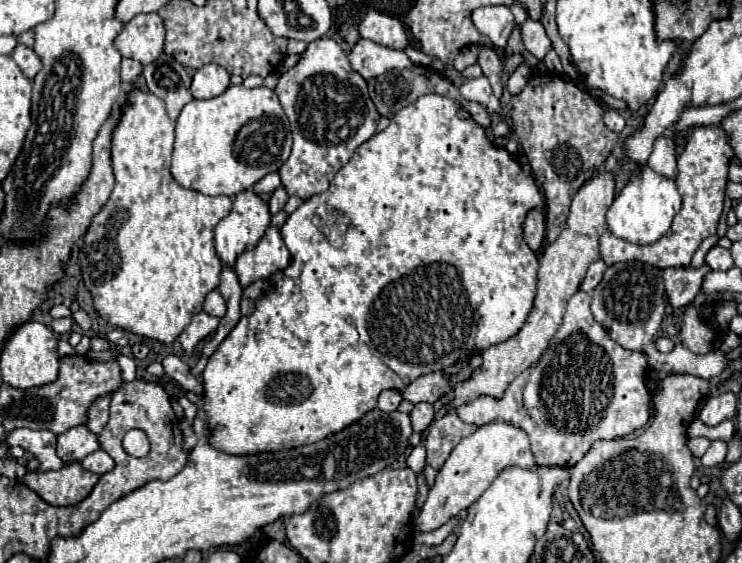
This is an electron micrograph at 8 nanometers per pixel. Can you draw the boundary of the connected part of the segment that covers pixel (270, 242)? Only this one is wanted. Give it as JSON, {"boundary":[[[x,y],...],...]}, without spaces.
{"boundary":[[[269,227],[255,249],[245,251],[237,257],[235,273],[239,277],[239,283],[247,287],[257,279],[267,279],[269,275],[285,269],[291,261],[291,255],[283,247],[285,243],[279,227]]]}

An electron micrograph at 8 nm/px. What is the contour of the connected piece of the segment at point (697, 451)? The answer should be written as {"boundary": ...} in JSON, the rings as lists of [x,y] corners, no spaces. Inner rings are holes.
{"boundary":[[[705,437],[690,438],[688,447],[694,457],[701,458],[709,448],[711,441]]]}

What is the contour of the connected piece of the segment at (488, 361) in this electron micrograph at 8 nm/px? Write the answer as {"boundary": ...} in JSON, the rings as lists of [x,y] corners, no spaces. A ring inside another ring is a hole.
{"boundary":[[[603,171],[603,173],[595,175],[587,185],[583,185],[577,191],[577,195],[573,197],[573,203],[571,203],[571,213],[567,217],[565,229],[561,231],[561,235],[557,237],[555,243],[549,243],[543,249],[543,253],[539,257],[537,295],[535,295],[533,309],[531,309],[523,329],[517,335],[513,335],[511,339],[483,351],[481,367],[473,371],[469,381],[457,383],[453,387],[453,393],[455,393],[453,405],[469,403],[469,401],[477,399],[479,395],[501,397],[503,391],[507,389],[507,385],[519,373],[523,373],[533,363],[537,363],[537,359],[547,349],[549,341],[553,339],[553,335],[557,333],[557,329],[561,325],[567,301],[573,297],[573,293],[579,291],[579,285],[587,273],[587,267],[599,259],[599,237],[607,231],[605,213],[607,213],[609,205],[613,203],[613,199],[615,199],[615,175],[611,171]]]}

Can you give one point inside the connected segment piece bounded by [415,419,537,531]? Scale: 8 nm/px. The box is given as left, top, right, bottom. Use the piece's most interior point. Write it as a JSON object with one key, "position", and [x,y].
{"position":[478,459]}

